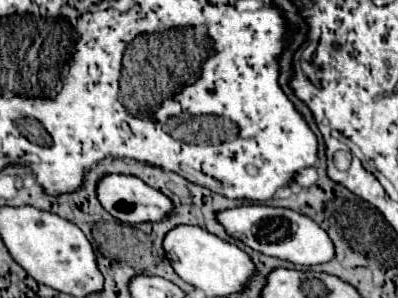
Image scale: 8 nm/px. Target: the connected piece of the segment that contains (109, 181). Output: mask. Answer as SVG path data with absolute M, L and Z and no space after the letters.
M106 174L104 178L100 178L98 186L96 186L96 196L98 196L98 202L102 204L102 208L110 216L114 216L126 224L156 222L156 220L162 220L172 210L172 202L168 200L168 196L150 188L140 178L128 176L128 174Z

